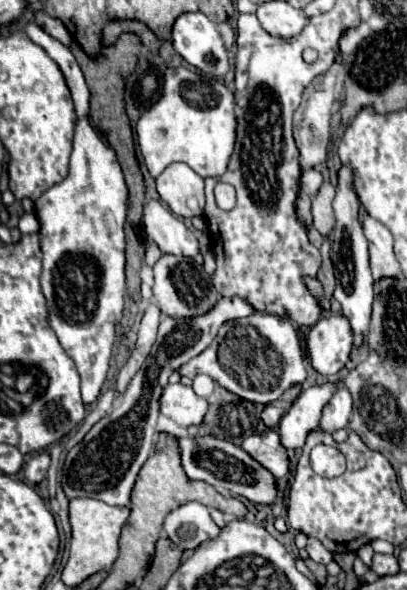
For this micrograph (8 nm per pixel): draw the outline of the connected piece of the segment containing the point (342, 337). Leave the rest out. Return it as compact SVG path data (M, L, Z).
M329 315L315 323L309 333L307 349L311 365L321 375L335 375L349 363L353 333L345 315Z

